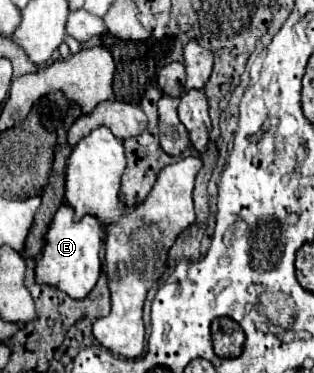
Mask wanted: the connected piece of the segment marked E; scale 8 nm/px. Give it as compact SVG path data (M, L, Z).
M62 205L54 215L50 229L46 233L46 247L36 263L36 281L52 285L72 299L84 299L96 285L102 269L102 227L96 217L82 217L80 221L74 219L74 211L68 205Z

